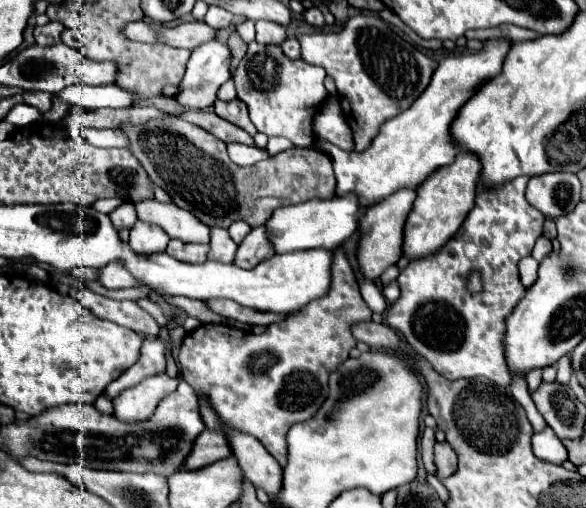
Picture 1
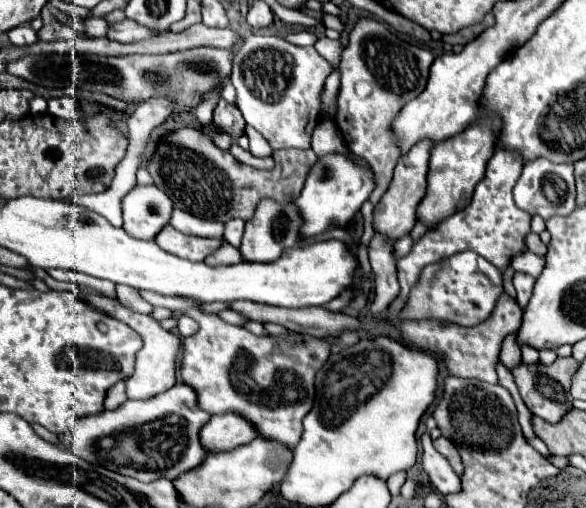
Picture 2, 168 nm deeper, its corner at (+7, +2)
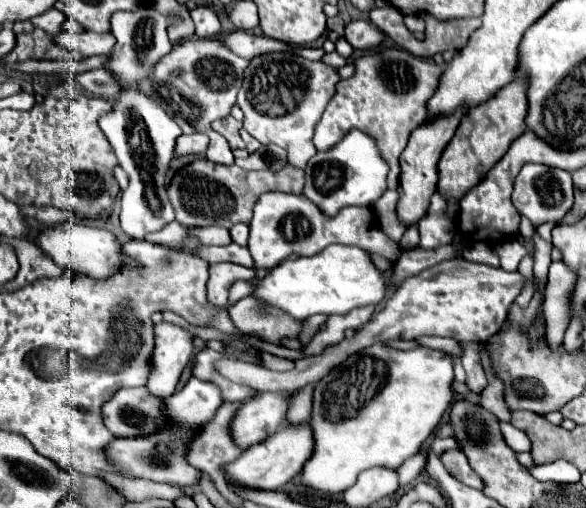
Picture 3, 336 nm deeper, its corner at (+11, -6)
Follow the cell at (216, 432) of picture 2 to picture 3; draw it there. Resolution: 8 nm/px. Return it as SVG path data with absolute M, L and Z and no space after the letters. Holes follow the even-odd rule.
M259 393L253 401L245 401L229 423L235 445L249 449L277 433L285 419L287 393Z

